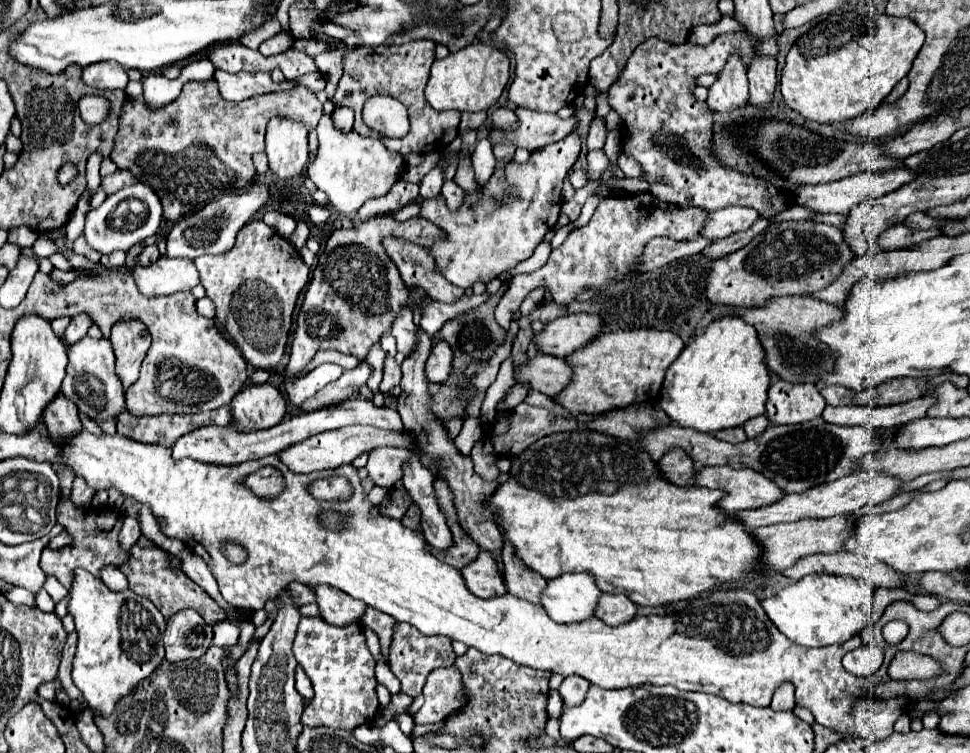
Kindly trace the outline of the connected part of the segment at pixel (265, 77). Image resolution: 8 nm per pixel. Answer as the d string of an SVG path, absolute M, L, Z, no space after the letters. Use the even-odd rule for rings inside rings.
M216 70L214 78L220 86L222 98L228 100L228 102L240 102L240 100L252 98L252 96L258 96L258 94L290 90L290 88L296 86L294 80L284 80L280 84L272 82L270 72L228 74L228 72Z

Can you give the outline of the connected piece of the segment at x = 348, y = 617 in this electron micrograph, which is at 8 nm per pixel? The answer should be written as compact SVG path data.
M312 586L316 594L316 606L320 610L320 616L334 626L346 626L352 622L360 622L360 616L366 610L366 604L360 600L354 600L352 596L332 590L332 586Z

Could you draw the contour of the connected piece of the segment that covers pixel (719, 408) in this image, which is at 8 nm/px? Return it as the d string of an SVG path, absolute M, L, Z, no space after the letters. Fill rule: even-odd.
M720 318L704 328L704 334L686 346L666 372L660 390L660 408L678 426L690 426L700 432L718 432L742 426L746 420L766 412L768 370L758 334L740 318Z

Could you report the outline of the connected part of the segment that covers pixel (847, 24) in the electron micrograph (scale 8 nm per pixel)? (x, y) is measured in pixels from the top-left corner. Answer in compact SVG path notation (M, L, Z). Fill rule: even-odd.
M858 2L854 6L836 10L826 20L802 34L788 50L780 78L782 98L792 110L800 112L808 120L832 124L858 118L872 108L878 108L892 88L910 72L922 44L924 32L916 22L910 18L892 18L884 12L878 12L872 2Z

